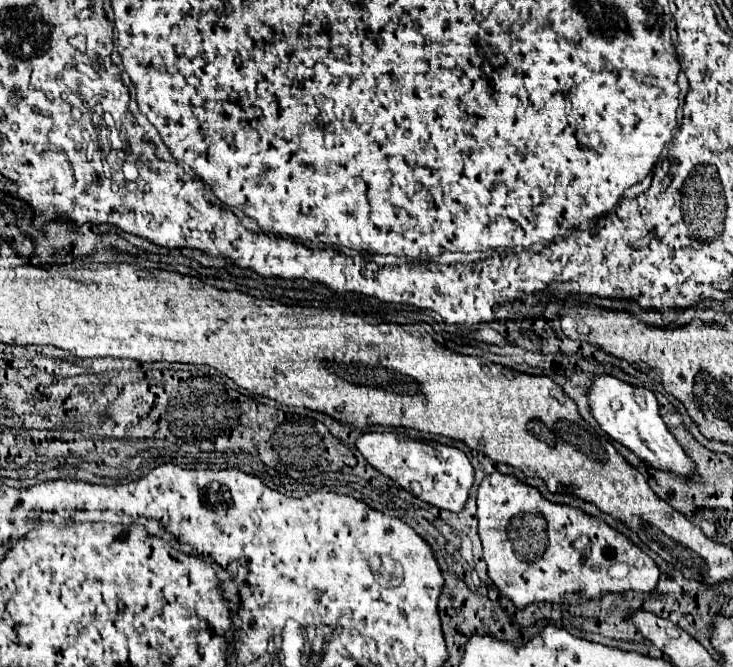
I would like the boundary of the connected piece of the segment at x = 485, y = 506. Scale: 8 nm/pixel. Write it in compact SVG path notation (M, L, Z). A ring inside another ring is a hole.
M489 474L479 486L477 508L489 578L515 608L525 608L533 602L581 604L601 600L607 592L651 592L657 586L657 564L641 548L633 546L627 536L609 528L603 520L583 514L579 508L547 502L537 488L519 482L515 476ZM617 562L629 564L629 574L619 580L607 574Z

